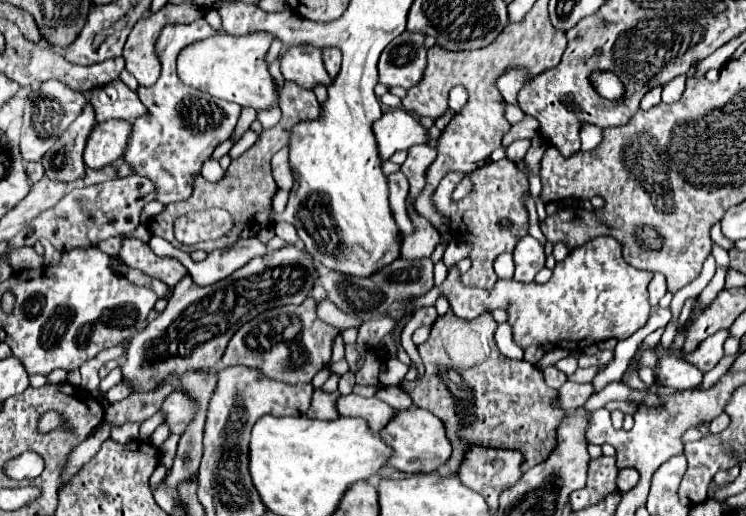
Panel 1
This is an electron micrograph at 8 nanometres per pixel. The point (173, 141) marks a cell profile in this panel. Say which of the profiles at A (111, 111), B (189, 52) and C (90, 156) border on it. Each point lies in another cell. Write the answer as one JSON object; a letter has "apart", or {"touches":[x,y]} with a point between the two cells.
{"A":{"touches":[143,105]},"B":{"touches":[194,87]},"C":{"touches":[128,140]}}

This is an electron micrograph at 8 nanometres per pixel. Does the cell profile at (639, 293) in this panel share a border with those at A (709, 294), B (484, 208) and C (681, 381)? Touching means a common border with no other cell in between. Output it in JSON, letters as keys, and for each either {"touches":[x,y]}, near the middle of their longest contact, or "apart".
{"A":"apart","B":{"touches":[476,287]},"C":"apart"}

